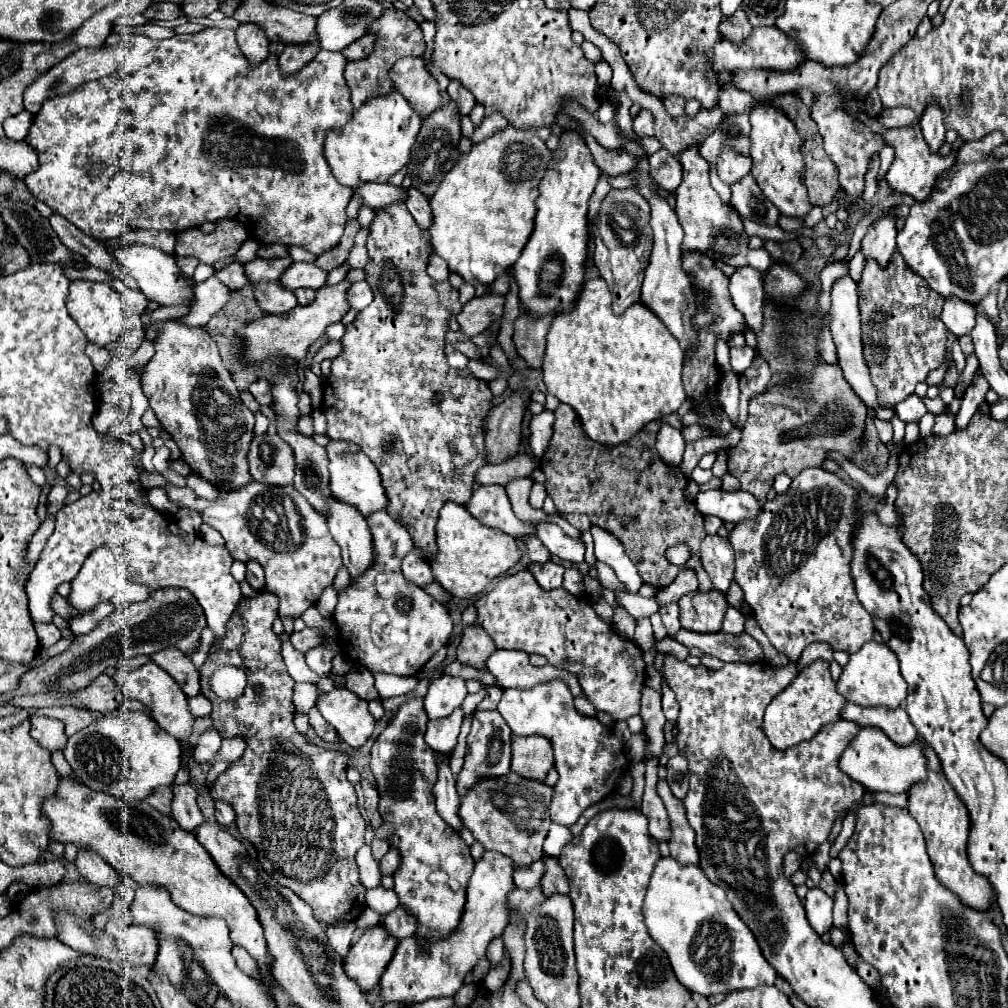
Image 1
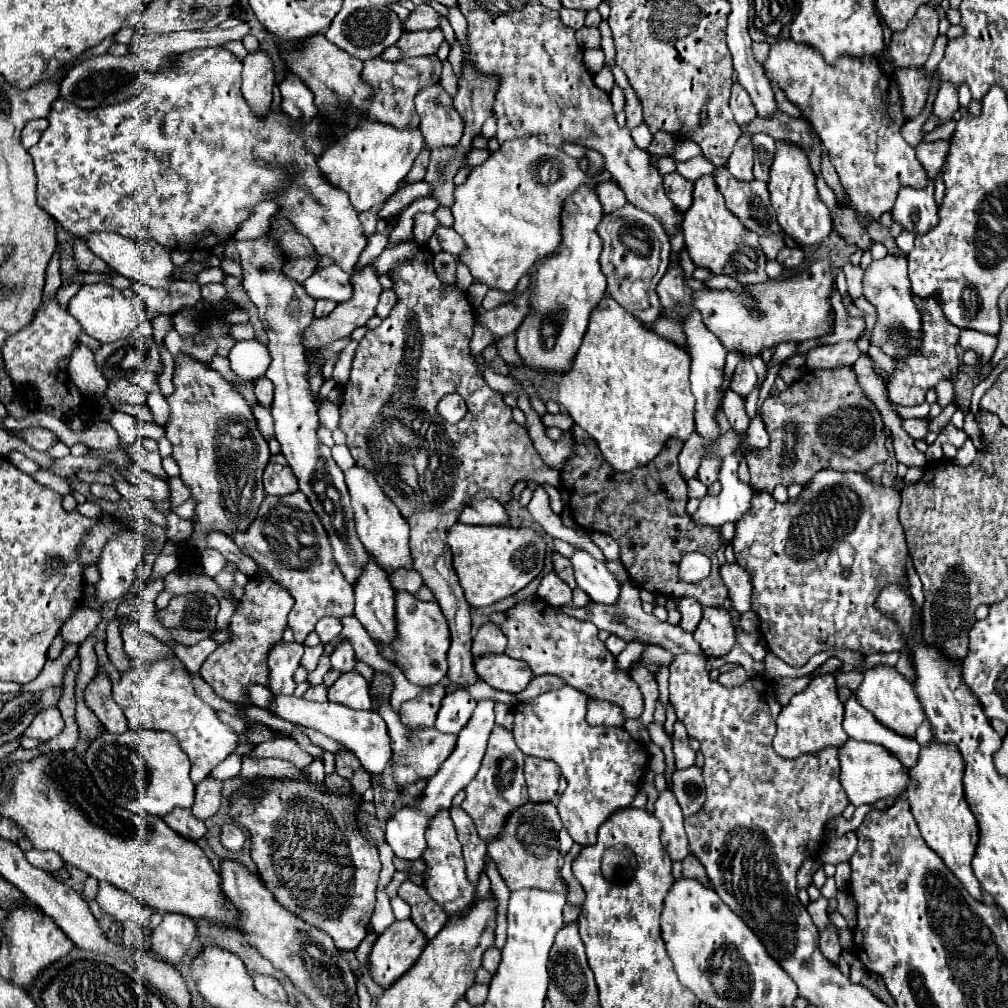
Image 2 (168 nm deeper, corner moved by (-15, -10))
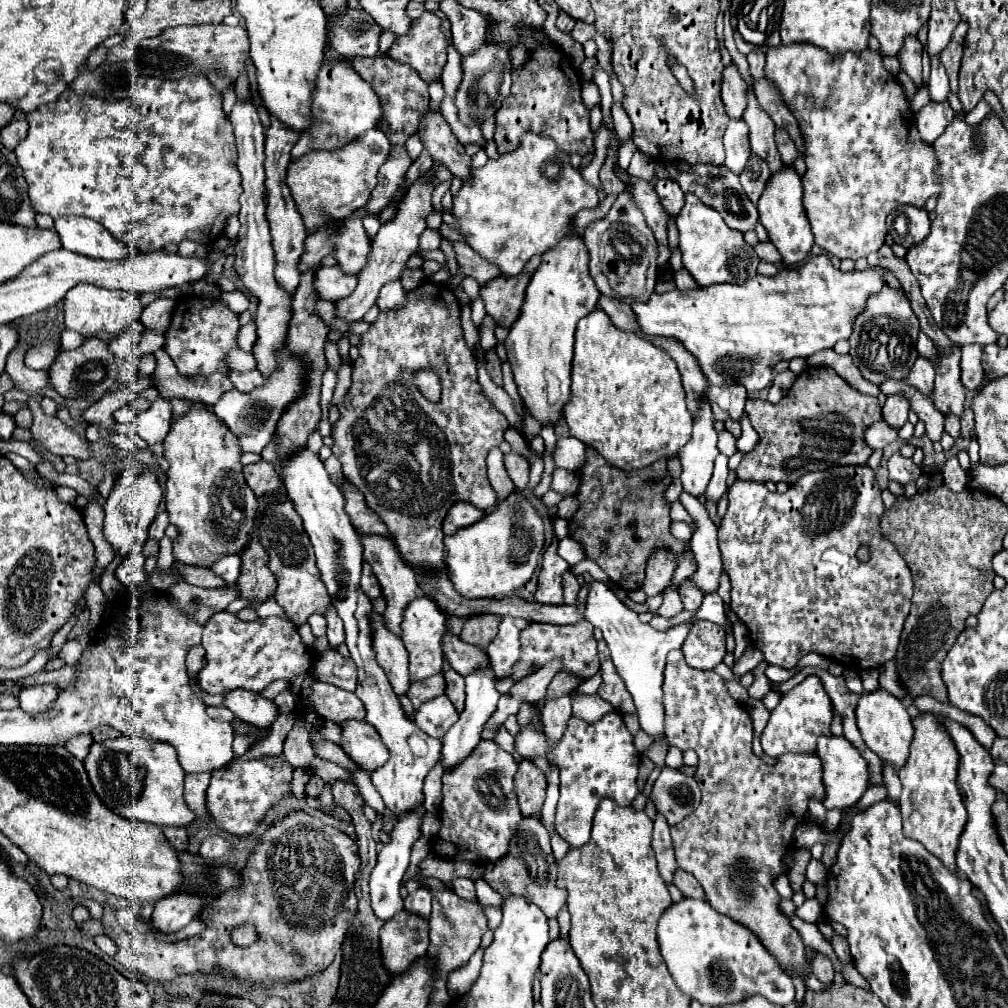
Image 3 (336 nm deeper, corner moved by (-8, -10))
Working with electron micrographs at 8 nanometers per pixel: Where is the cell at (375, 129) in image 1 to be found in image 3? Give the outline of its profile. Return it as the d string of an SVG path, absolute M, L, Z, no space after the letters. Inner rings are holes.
M378 128L366 130L364 136L344 144L342 148L330 152L308 152L300 160L290 162L286 184L292 190L298 212L302 214L308 232L324 226L326 218L348 218L362 206L366 206L370 192L376 186L376 174L380 166L388 160L392 150L390 140Z

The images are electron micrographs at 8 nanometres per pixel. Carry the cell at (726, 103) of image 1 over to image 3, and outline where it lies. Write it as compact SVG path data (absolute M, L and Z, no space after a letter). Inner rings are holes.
M734 64L728 66L724 70L724 80L722 80L722 102L732 120L740 120L742 112L746 108L744 86L746 86L746 82L742 80L738 68Z

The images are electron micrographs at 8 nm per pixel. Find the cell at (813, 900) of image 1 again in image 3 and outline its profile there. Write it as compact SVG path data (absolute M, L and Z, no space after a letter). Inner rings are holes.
M814 952L814 960L812 960L812 974L820 980L830 984L834 980L834 966L832 962L822 954L822 952Z

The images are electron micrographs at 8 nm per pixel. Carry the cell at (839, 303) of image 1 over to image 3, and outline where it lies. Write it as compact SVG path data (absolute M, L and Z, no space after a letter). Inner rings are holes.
M894 454L888 460L888 472L890 480L896 480L900 484L908 484L920 476L920 468L912 462L912 458L904 458L902 454Z

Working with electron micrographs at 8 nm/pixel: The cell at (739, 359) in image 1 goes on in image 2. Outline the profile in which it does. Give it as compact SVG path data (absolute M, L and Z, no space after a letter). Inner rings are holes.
M743 360L743 362L739 362L739 364L737 364L735 374L731 376L729 390L737 392L741 398L747 398L747 396L751 394L753 386L755 386L755 382L757 382L757 376L755 376L755 370L753 370L751 362Z

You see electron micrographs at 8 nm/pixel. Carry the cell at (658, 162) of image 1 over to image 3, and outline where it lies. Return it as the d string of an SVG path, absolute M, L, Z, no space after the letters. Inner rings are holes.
M672 178L656 180L656 192L658 192L662 206L668 210L668 214L672 214L672 218L678 216L678 212L684 206L684 192L682 192L680 184Z

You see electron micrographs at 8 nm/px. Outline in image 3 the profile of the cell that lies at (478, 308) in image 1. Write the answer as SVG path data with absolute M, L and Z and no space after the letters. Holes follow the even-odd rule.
M502 274L480 288L480 296L486 304L486 314L492 316L502 328L510 328L518 318L528 280L530 274L518 274L512 278Z

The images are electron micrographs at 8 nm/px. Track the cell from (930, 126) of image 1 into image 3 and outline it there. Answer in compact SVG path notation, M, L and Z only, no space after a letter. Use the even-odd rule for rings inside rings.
M932 56L932 72L930 72L928 90L930 90L930 100L932 102L946 102L946 98L950 94L948 74L946 74L944 66L938 62L938 56Z

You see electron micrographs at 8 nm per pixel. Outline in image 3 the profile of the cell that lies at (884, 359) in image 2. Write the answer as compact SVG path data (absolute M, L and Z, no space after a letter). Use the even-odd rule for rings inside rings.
M918 358L912 366L912 372L902 378L906 384L914 386L916 390L920 390L926 398L932 398L932 390L934 390L934 376L936 376L936 370L934 370L934 364L928 360L928 358Z

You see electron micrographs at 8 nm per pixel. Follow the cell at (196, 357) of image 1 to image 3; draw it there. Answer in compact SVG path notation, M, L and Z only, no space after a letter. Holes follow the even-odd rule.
M200 400L190 402L190 410L184 416L172 420L170 432L164 440L164 458L170 464L166 472L164 500L166 500L166 510L170 514L170 522L178 528L178 536L174 540L176 560L190 566L212 566L212 562L216 562L226 554L240 554L248 544L248 530L252 530L252 522L256 518L258 500L244 480L244 466L240 462L240 456L242 450L238 438L214 414L210 404L204 404Z

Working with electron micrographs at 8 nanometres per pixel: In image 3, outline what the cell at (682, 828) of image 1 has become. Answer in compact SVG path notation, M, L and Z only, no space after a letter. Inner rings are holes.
M682 868L676 870L676 874L674 874L674 884L676 884L676 888L678 888L684 896L704 898L704 890L702 890L700 882L698 882L692 874L688 874L686 870L682 870Z

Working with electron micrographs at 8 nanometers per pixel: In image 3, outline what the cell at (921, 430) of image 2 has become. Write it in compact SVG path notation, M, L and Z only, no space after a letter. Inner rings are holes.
M880 420L880 422L876 422L876 424L872 424L870 426L870 430L866 432L866 442L868 442L868 446L872 446L872 448L884 448L886 444L890 444L890 442L894 442L896 438L898 438L898 428L892 428L892 426L888 426L884 420Z

